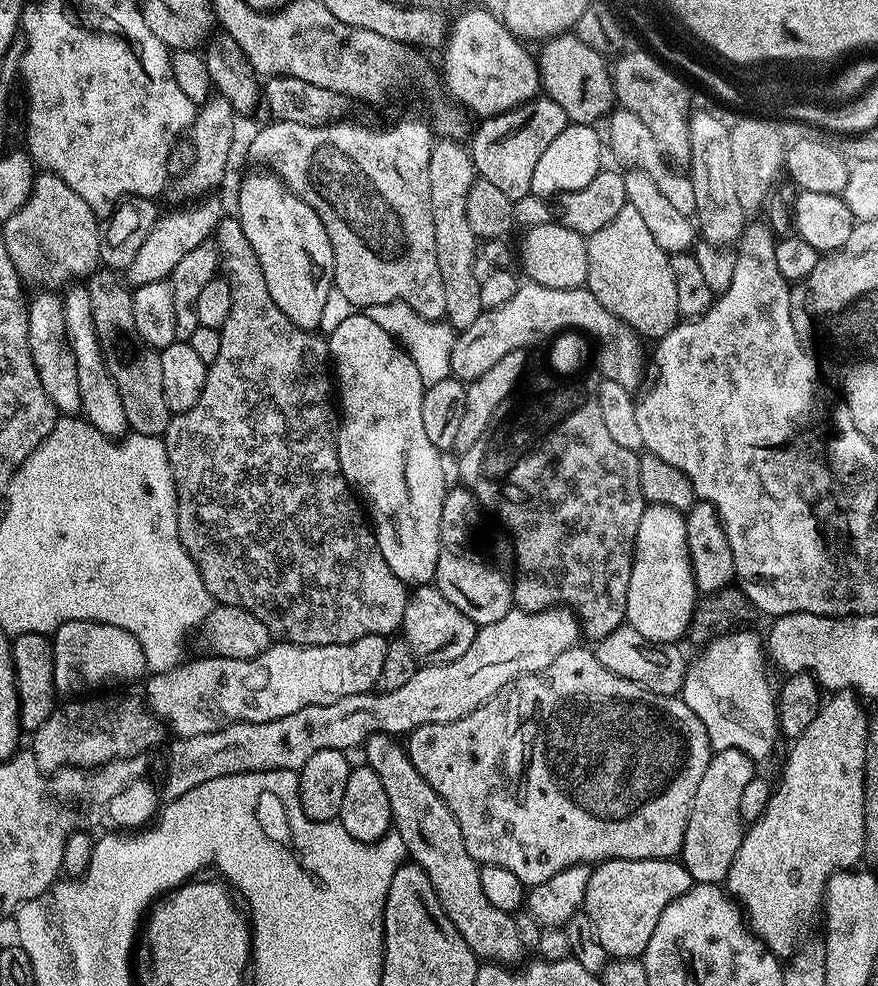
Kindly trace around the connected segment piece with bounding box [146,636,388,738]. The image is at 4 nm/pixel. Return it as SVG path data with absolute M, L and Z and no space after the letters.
M367 636L349 644L276 642L252 660L225 660L210 654L205 660L189 659L167 672L149 675L146 704L157 721L165 720L180 738L210 734L221 728L216 708L228 722L270 722L306 706L332 704L350 694L373 691L387 652L385 637Z

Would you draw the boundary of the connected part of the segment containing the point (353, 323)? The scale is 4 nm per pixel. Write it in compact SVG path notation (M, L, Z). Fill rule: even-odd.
M353 314L346 318L346 322L340 323L330 333L327 341L328 355L334 361L334 372L338 377L336 445L342 474L362 497L370 513L370 523L382 550L382 558L386 558L386 566L390 566L392 573L405 586L433 583L440 553L442 502L446 483L444 464L440 461L441 449L430 442L426 429L422 427L422 398L426 385L418 374L418 366L414 366L396 339L386 334L386 330L382 330L382 326L378 326L378 322L366 314Z

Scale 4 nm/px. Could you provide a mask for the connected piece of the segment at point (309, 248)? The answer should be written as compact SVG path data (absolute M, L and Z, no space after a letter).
M267 170L252 171L256 172L250 173L240 184L234 212L246 238L250 238L250 246L254 246L254 254L258 254L258 262L262 262L262 274L266 274L270 298L274 298L274 306L278 306L294 326L319 329L322 310L326 310L326 298L330 298L334 291L334 246L330 246L330 234L326 234L326 226L322 226L322 218L318 218L298 194L291 192L279 176Z

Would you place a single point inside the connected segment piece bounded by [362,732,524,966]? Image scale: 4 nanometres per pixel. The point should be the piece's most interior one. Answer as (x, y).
(432, 839)

